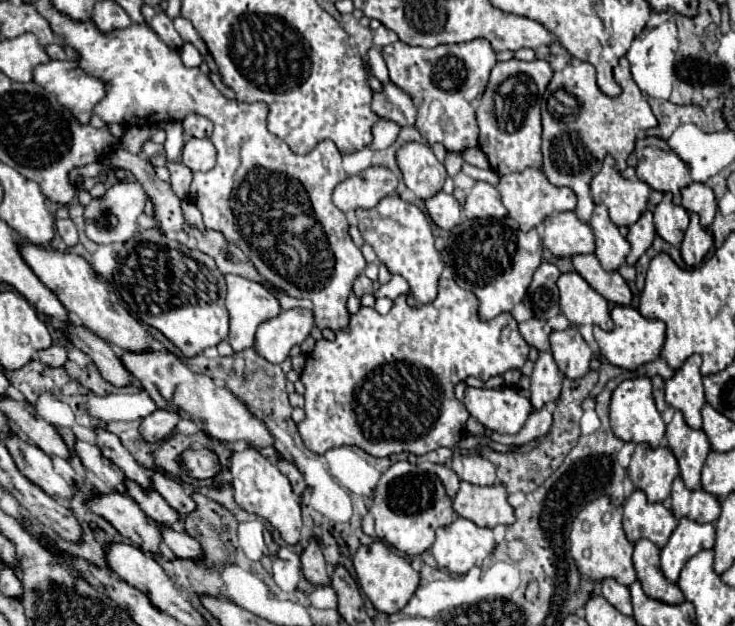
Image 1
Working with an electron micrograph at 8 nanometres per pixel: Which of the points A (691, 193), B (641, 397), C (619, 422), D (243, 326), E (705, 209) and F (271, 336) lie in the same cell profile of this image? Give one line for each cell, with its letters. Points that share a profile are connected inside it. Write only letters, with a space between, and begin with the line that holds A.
A E
B C
D
F

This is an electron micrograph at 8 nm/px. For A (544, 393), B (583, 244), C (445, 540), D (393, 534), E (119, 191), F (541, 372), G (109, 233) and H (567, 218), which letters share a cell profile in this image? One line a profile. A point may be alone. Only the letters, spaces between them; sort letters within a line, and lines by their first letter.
A F
B H
C
D
E G

